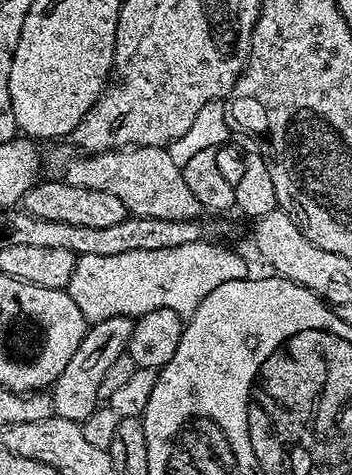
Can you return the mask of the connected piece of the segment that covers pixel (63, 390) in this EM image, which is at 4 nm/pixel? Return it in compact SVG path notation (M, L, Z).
M110 317L104 321L94 322L88 328L77 351L73 351L73 359L69 359L69 363L65 363L65 371L61 371L61 375L49 390L51 402L55 408L54 416L81 423L85 419L89 419L89 415L93 415L93 411L98 409L101 404L99 399L101 378L105 375L106 369L121 354L127 352L127 344L134 326L135 321L132 318Z

